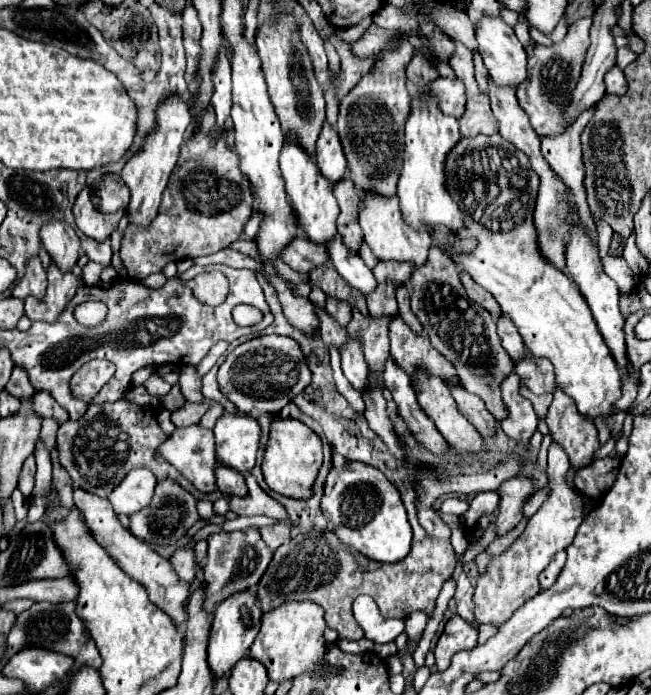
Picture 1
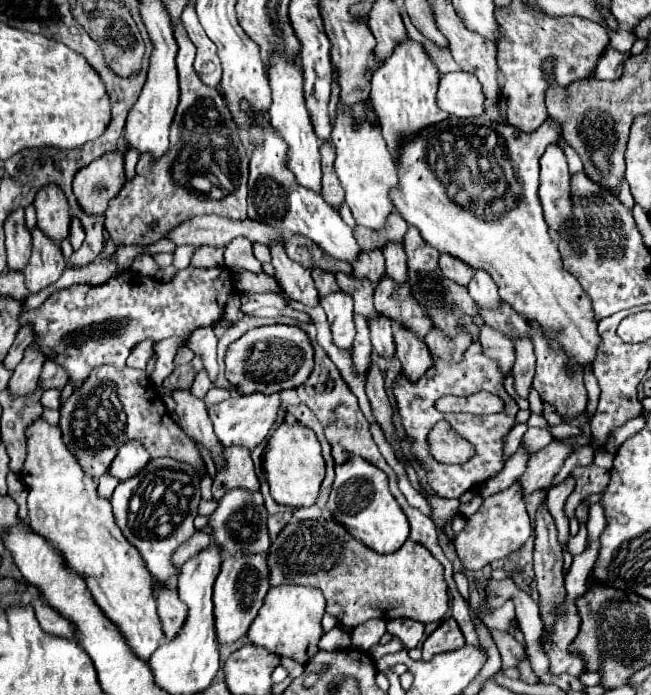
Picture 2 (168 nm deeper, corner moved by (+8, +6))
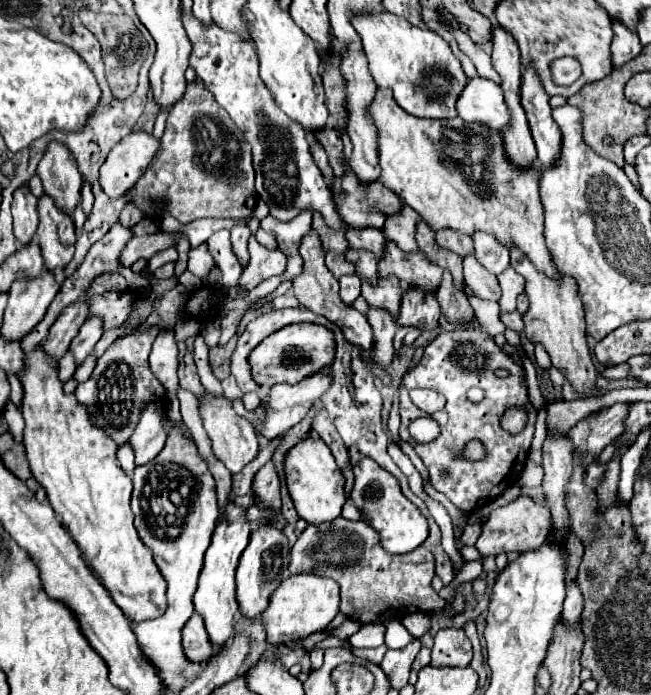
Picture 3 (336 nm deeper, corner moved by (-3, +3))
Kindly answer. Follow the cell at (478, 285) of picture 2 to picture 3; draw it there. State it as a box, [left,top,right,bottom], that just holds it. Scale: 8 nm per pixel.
[471,231,509,275]

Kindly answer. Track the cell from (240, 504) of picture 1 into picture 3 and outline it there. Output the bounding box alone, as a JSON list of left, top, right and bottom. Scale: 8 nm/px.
[199,391,259,473]

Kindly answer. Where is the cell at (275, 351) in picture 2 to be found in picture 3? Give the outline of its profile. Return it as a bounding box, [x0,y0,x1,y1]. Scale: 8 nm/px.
[251,323,335,387]

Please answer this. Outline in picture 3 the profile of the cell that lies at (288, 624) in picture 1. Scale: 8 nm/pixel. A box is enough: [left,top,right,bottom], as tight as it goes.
[261,575,339,643]

